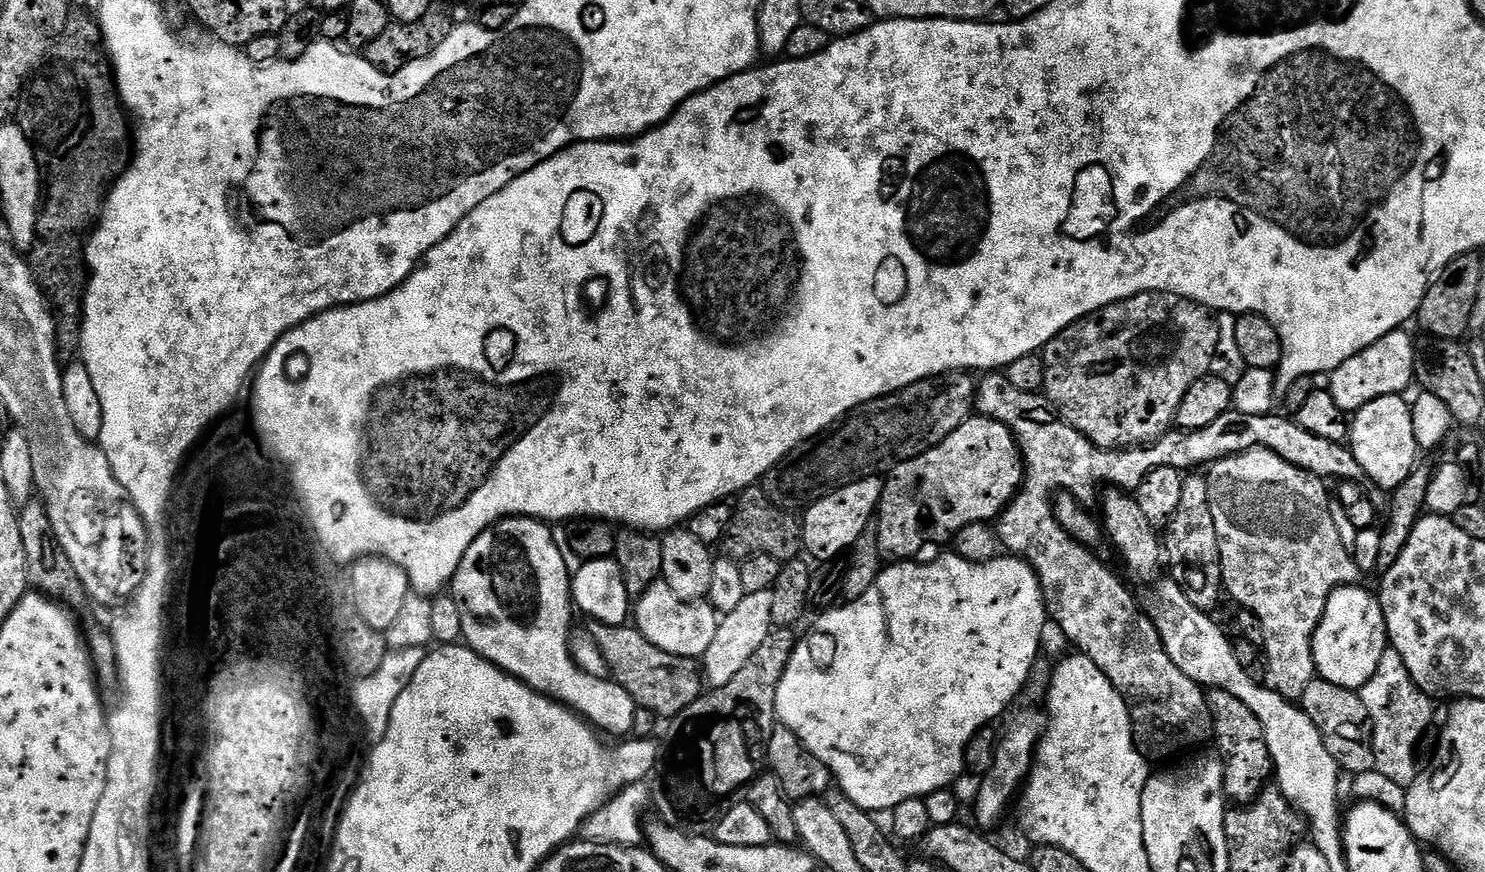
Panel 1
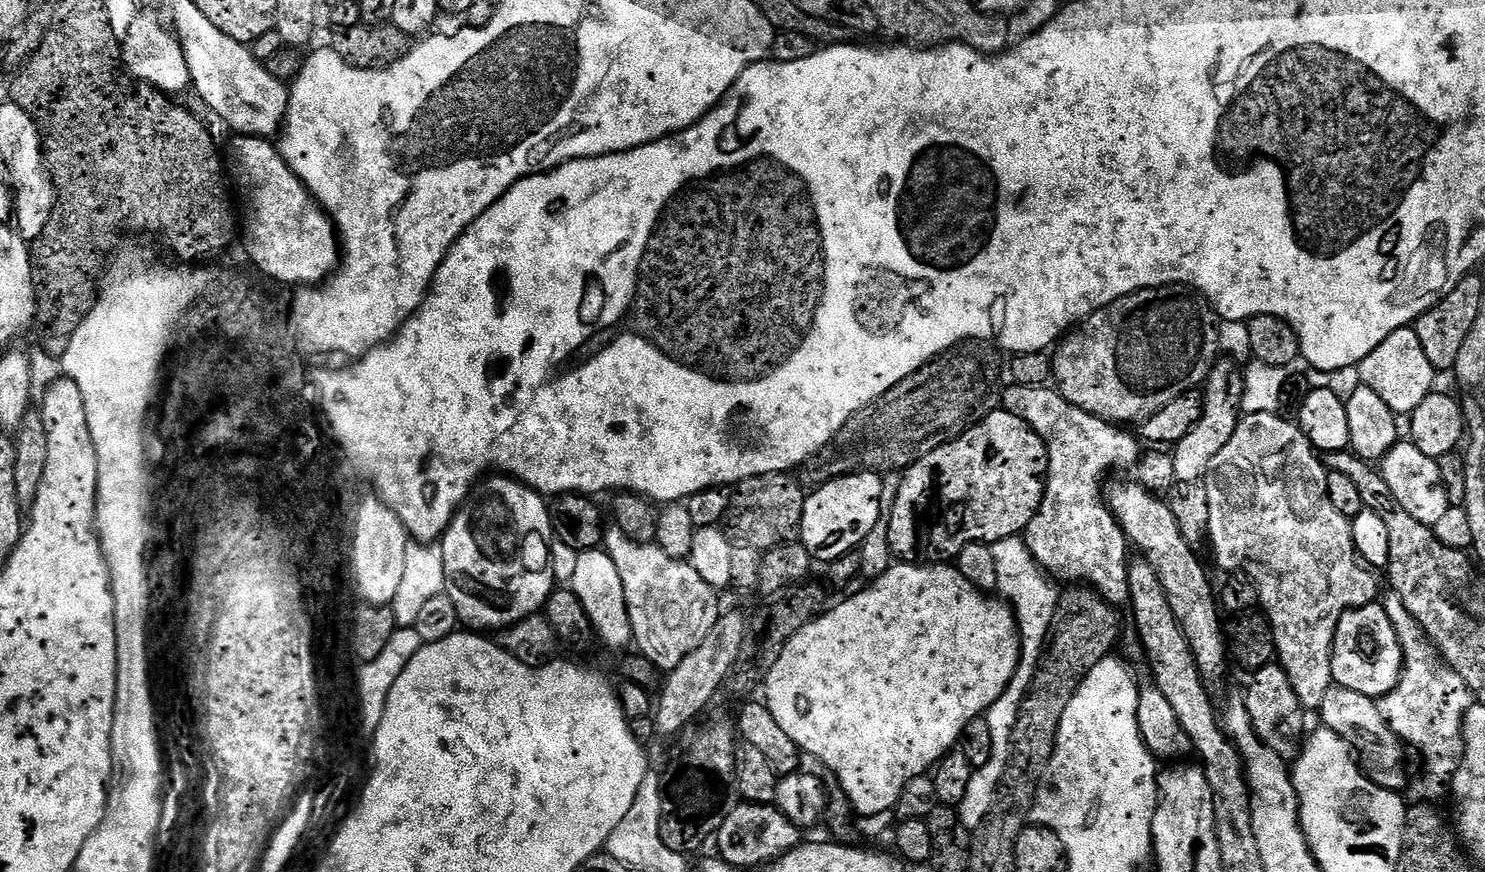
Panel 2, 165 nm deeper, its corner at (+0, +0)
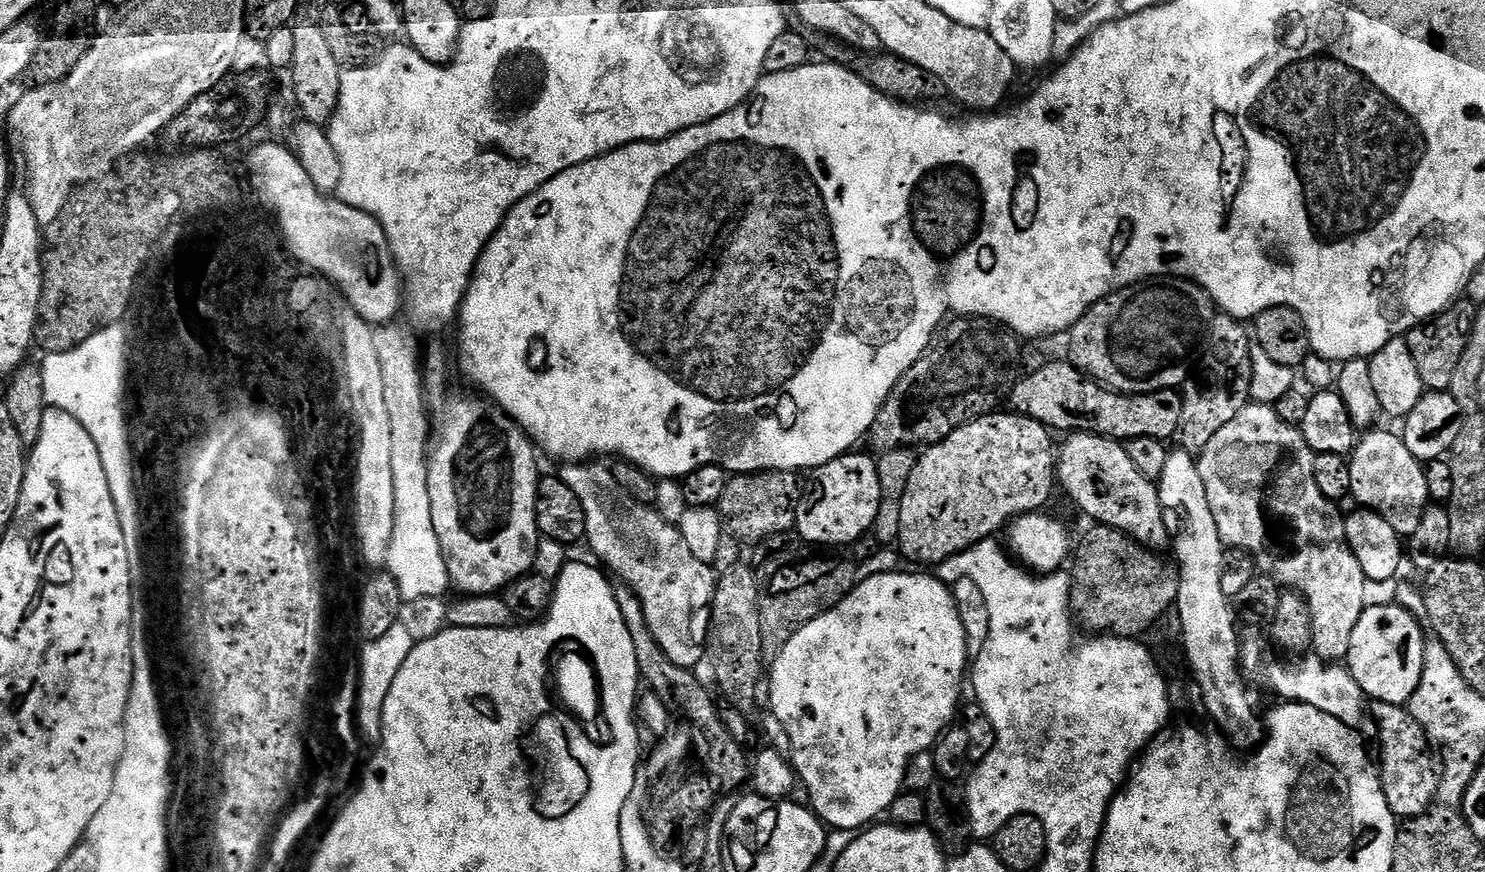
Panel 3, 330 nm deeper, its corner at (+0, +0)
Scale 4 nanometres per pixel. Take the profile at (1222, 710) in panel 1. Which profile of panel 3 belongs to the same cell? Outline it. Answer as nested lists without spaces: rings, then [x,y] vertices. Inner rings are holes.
[[[1073,431],[1065,440],[1068,441],[1058,448],[1056,478],[1059,487],[1064,487],[1065,494],[1092,522],[1105,524],[1107,528],[1117,528],[1146,548],[1164,550],[1160,548],[1167,544],[1169,547],[1168,520],[1160,501],[1159,487],[1138,474],[1123,443],[1096,436],[1093,432],[1077,431]]]

